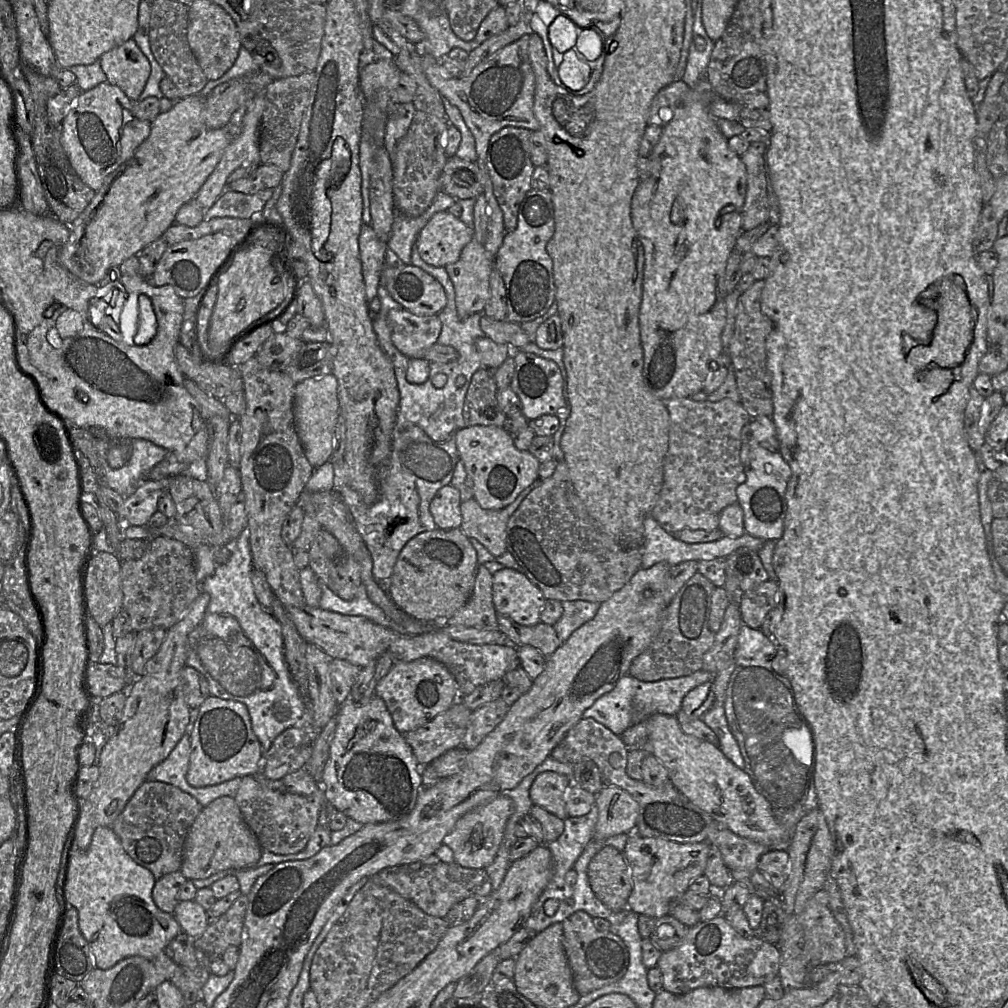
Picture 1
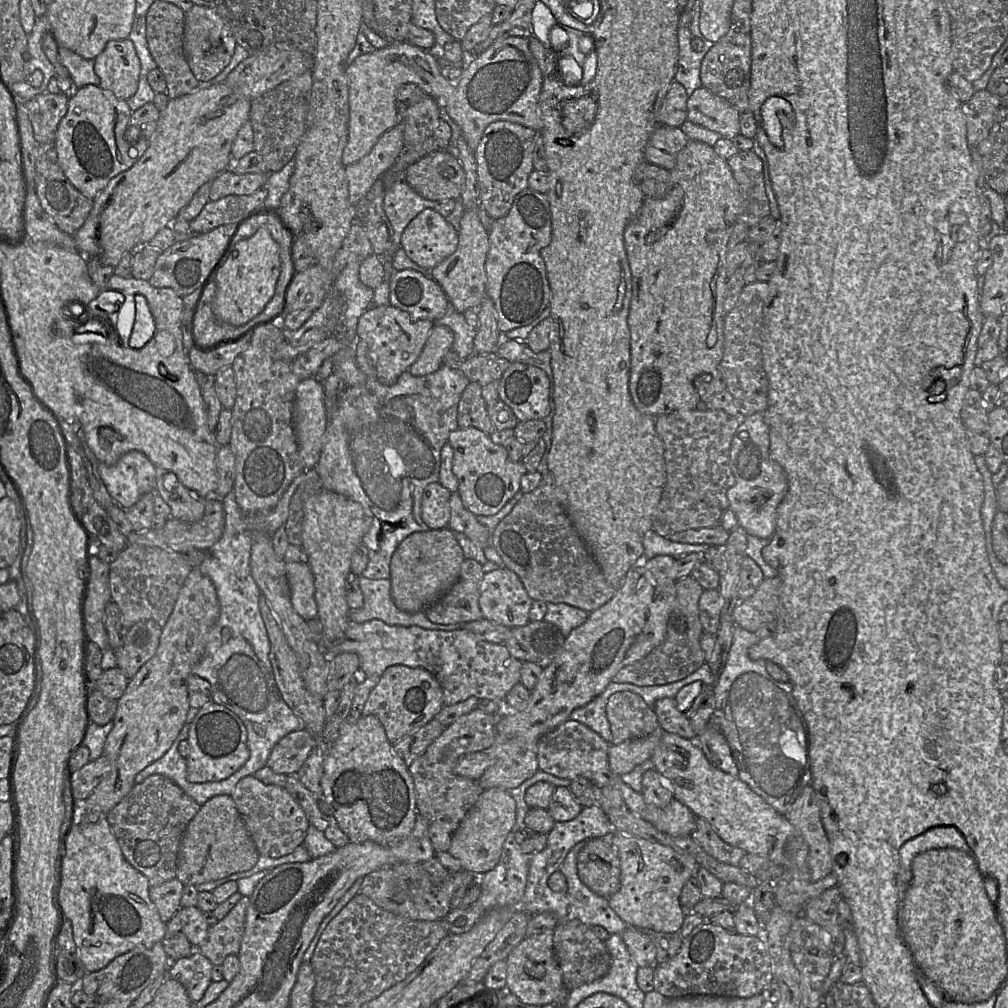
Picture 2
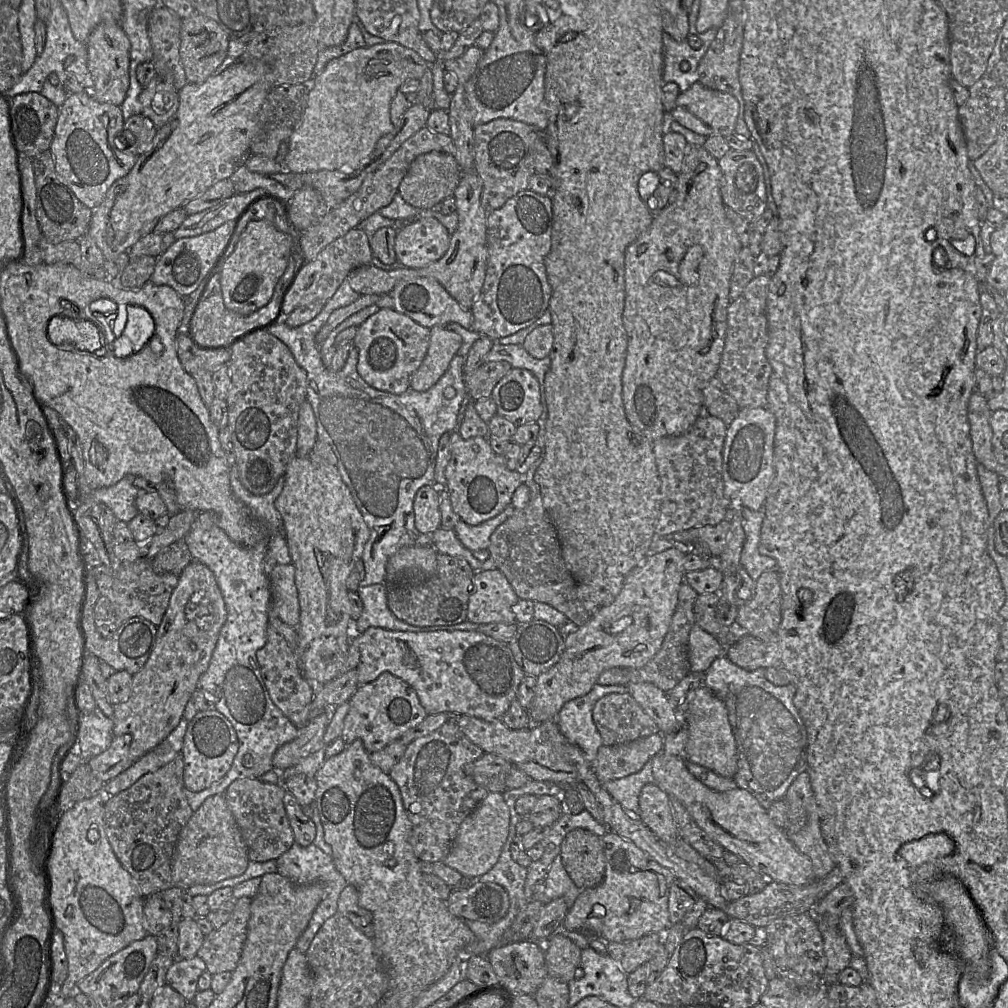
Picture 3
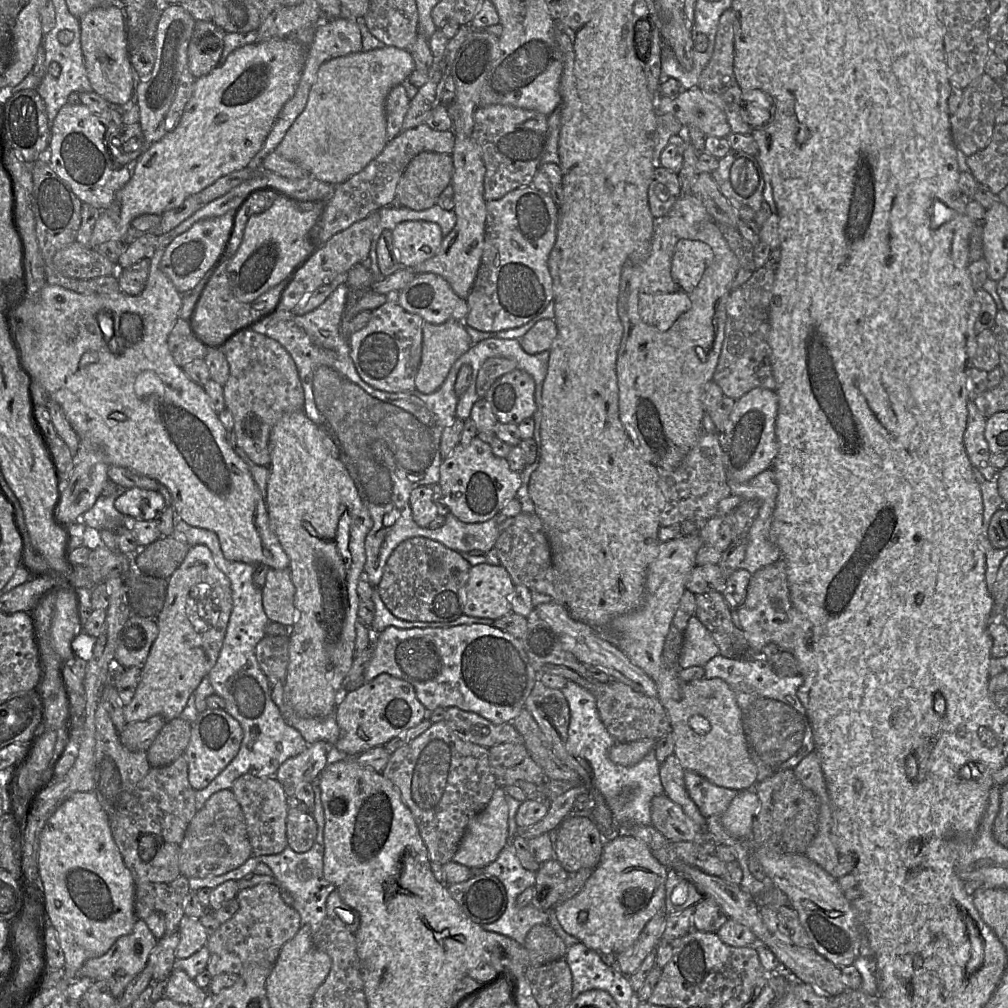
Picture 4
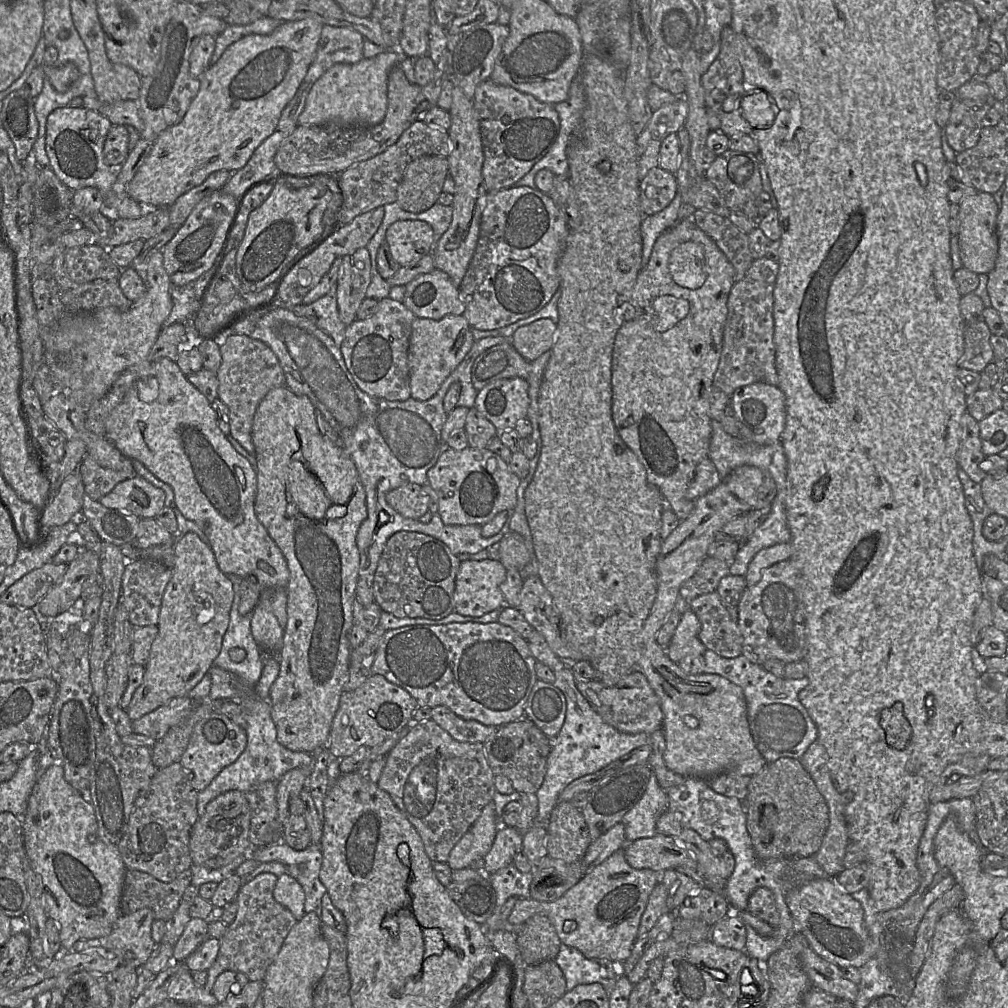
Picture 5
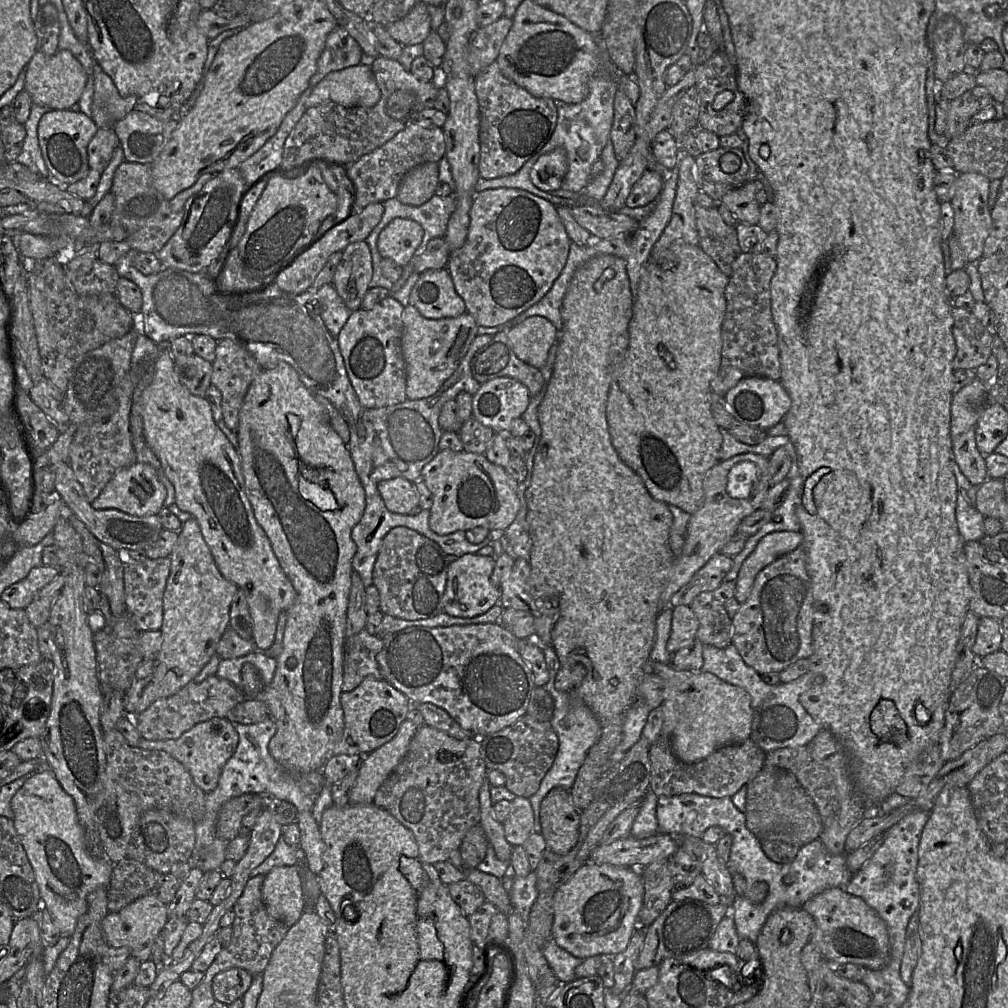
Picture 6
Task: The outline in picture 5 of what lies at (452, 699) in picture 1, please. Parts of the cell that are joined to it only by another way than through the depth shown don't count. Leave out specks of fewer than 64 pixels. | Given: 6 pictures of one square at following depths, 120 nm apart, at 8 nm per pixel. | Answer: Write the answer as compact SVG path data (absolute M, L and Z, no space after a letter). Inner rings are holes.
M370 675L355 690L342 693L326 749L333 757L344 758L361 746L374 747L386 739L400 737L412 723L416 708L415 699L405 689L389 682L382 675Z

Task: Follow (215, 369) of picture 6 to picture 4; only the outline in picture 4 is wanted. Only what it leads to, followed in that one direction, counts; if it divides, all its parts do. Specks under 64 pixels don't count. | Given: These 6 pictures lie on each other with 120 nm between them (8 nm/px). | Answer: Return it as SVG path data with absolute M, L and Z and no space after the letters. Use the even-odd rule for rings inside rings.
M250 327L234 334L221 346L229 364L229 378L223 386L226 408L234 419L236 444L257 465L270 464L269 437L272 427L284 415L303 411L304 390L296 365L276 340Z

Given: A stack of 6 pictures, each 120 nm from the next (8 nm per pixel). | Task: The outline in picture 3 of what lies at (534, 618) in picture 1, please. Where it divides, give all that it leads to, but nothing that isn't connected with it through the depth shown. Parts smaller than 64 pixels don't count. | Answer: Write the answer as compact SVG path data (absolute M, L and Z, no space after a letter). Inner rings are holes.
M480 569L474 573L467 620L476 624L517 623L513 606L518 600L519 597L500 569Z

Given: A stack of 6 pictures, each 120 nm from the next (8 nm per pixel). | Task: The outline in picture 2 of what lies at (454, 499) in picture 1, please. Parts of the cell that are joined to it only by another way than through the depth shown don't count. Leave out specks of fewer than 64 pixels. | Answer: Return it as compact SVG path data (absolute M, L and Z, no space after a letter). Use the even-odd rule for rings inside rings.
M435 482L427 485L422 494L421 518L430 530L447 528L450 519L451 492Z

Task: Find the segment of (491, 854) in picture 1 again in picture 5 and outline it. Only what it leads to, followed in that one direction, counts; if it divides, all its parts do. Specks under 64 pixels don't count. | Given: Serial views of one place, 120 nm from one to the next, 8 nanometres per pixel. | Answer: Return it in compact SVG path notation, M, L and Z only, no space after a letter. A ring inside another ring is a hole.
M491 801L451 850L447 861L450 868L452 870L468 868L474 860L484 858L492 847L499 825L495 804Z

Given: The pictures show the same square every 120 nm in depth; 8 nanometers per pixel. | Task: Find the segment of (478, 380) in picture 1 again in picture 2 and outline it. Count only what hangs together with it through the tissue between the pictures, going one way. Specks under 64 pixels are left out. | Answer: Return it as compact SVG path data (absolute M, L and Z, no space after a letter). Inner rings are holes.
M469 382L458 405L457 422L459 428L474 427L490 436L496 429L488 416L482 389L480 384Z

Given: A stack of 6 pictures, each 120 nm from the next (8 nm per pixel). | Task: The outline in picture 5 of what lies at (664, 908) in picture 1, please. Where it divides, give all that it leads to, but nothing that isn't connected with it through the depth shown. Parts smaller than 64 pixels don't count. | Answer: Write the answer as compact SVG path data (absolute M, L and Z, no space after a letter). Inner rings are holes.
M621 848L589 870L578 883L554 901L519 898L507 921L522 925L535 914L544 915L554 924L562 944L578 949L588 959L606 958L624 962L631 955L642 914L661 874L650 869L632 868Z

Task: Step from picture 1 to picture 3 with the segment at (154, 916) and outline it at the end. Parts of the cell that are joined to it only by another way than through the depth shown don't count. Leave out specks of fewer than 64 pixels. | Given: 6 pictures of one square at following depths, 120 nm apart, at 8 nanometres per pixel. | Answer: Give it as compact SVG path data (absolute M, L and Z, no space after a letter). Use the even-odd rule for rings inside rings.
M105 784L98 790L93 796L76 802L70 809L66 810L61 817L58 819L54 837L52 843L52 855L49 861L50 874L52 879L52 892L51 892L51 902L54 908L54 913L57 920L57 927L64 935L64 947L68 960L68 976L62 985L56 984L54 987L54 998L75 998L74 986L84 979L89 974L93 973L106 959L108 959L113 954L122 950L123 948L129 946L131 943L141 940L148 935L148 931L144 926L144 901L145 898L140 891L138 883L130 875L130 873L122 866L118 858L116 857L113 849L109 843L106 834L106 822L105 822L105 805L107 801L113 795L109 794L105 789ZM97 827L99 831L99 839L92 842L88 839L88 831L90 828Z

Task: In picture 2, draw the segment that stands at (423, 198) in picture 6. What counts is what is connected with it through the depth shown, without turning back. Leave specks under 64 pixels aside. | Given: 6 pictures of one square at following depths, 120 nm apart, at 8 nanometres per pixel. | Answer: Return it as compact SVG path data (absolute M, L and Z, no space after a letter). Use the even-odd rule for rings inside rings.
M437 150L409 165L404 179L424 199L443 202L460 198L466 174L452 152Z

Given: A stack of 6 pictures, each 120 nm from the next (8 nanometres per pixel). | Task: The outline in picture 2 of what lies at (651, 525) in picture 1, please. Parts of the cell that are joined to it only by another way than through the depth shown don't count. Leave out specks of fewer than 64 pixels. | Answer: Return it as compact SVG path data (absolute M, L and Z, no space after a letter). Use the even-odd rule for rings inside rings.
M650 529L644 535L642 560L648 560L658 555L669 555L675 559L679 559L689 553L703 555L710 546L707 544L674 542L667 537L660 536L653 529Z

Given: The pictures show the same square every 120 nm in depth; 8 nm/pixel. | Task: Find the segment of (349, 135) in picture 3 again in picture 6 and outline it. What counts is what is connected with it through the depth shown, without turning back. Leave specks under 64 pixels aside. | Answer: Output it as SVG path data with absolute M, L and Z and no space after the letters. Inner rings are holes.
M360 63L332 71L316 84L306 101L306 109L326 102L344 107L373 107L381 96L369 64Z

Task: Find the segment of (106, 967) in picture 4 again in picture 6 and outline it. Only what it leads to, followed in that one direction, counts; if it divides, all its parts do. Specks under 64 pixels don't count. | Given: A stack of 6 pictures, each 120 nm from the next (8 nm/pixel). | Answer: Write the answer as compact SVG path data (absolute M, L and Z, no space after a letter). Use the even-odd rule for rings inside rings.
M147 895L135 900L118 912L109 912L102 921L102 931L108 946L127 947L132 957L144 962L151 959L154 940L164 929L168 919L168 906L157 897Z

